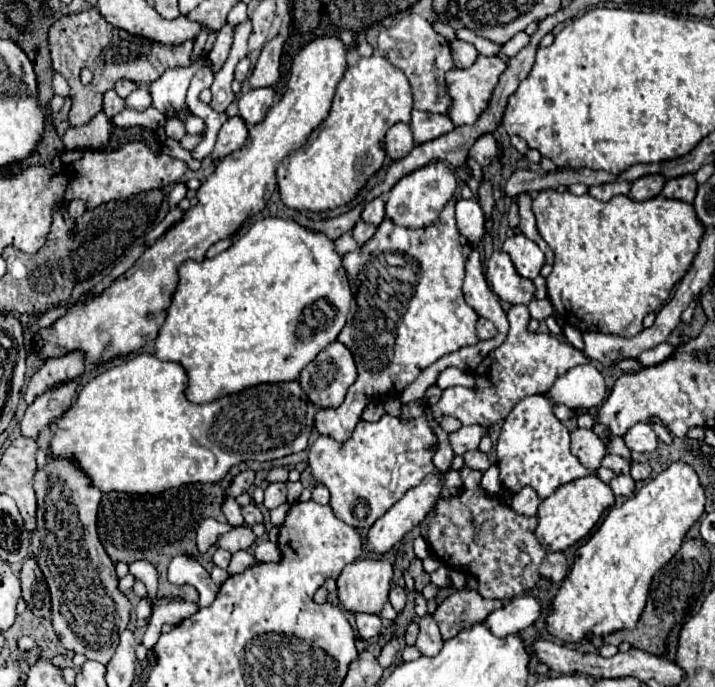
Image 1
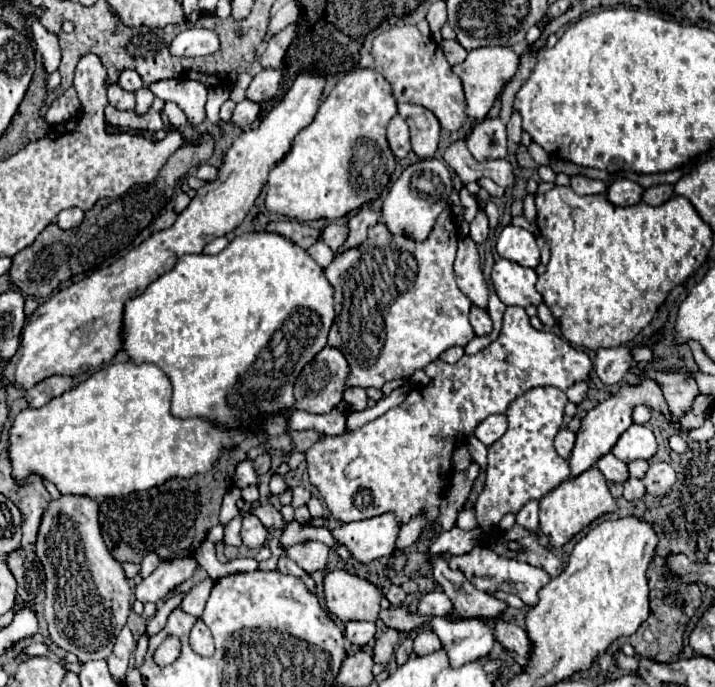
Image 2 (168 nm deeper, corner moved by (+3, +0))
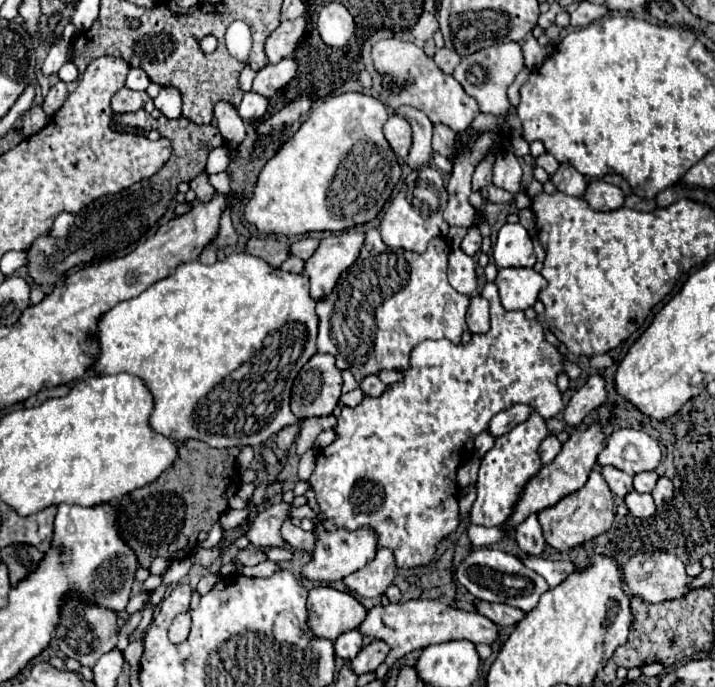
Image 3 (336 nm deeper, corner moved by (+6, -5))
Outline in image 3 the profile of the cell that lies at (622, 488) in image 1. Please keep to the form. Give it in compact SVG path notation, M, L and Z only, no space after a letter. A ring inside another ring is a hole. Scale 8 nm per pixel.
M635 489L625 495L625 505L627 505L629 513L635 515L635 517L639 517L639 519L651 517L655 513L653 497L649 493L637 493Z

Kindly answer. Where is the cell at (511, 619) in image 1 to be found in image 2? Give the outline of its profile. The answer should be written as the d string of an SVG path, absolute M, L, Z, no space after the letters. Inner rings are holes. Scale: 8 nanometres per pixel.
M432 618L430 628L440 638L450 666L454 668L484 658L494 646L492 626L482 620L452 622L446 618Z

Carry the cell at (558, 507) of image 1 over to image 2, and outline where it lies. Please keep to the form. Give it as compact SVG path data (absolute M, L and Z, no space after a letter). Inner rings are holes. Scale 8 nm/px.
M590 468L578 478L564 480L556 490L546 494L540 500L540 532L548 536L548 542L554 548L564 546L570 538L574 538L580 530L592 524L602 514L610 514L616 510L616 502L610 496L608 484L598 468Z

